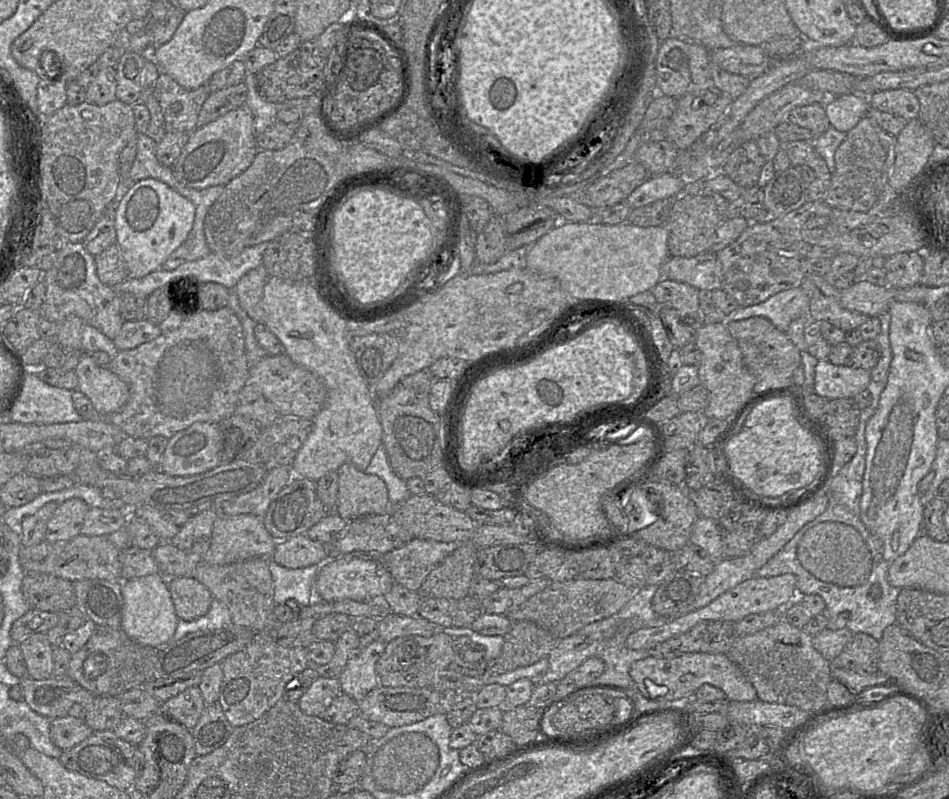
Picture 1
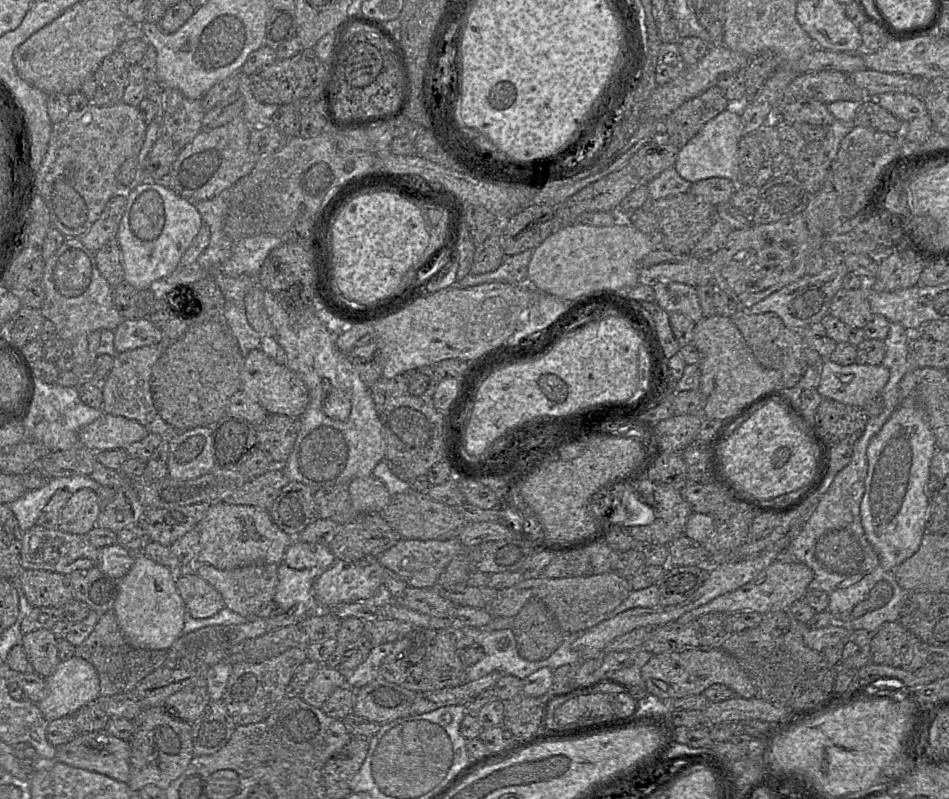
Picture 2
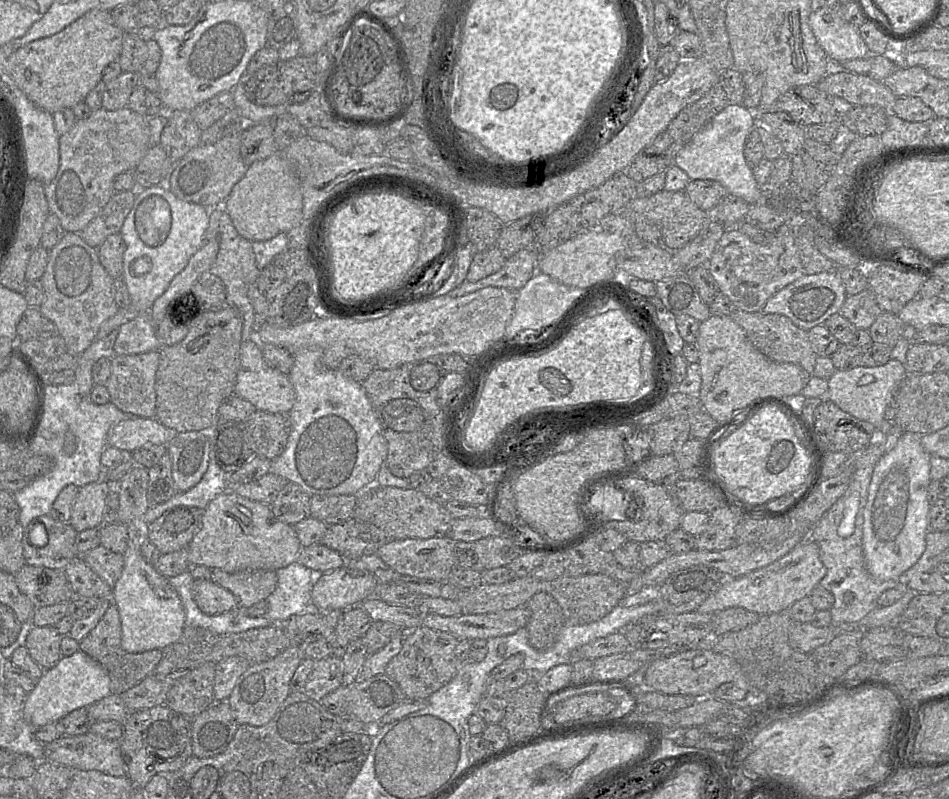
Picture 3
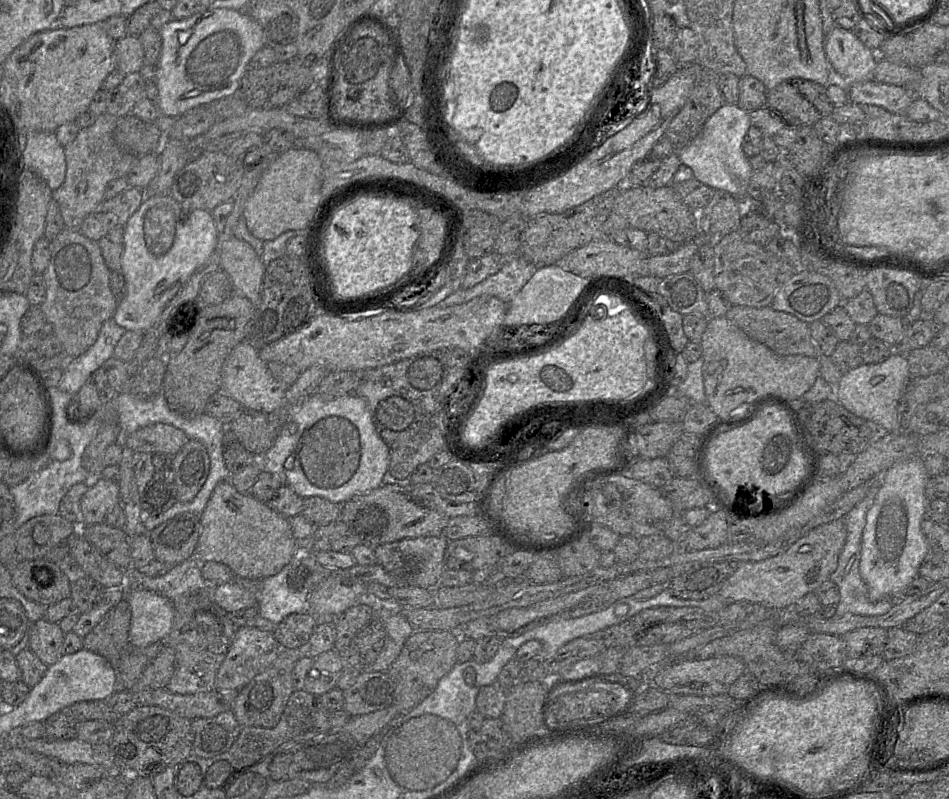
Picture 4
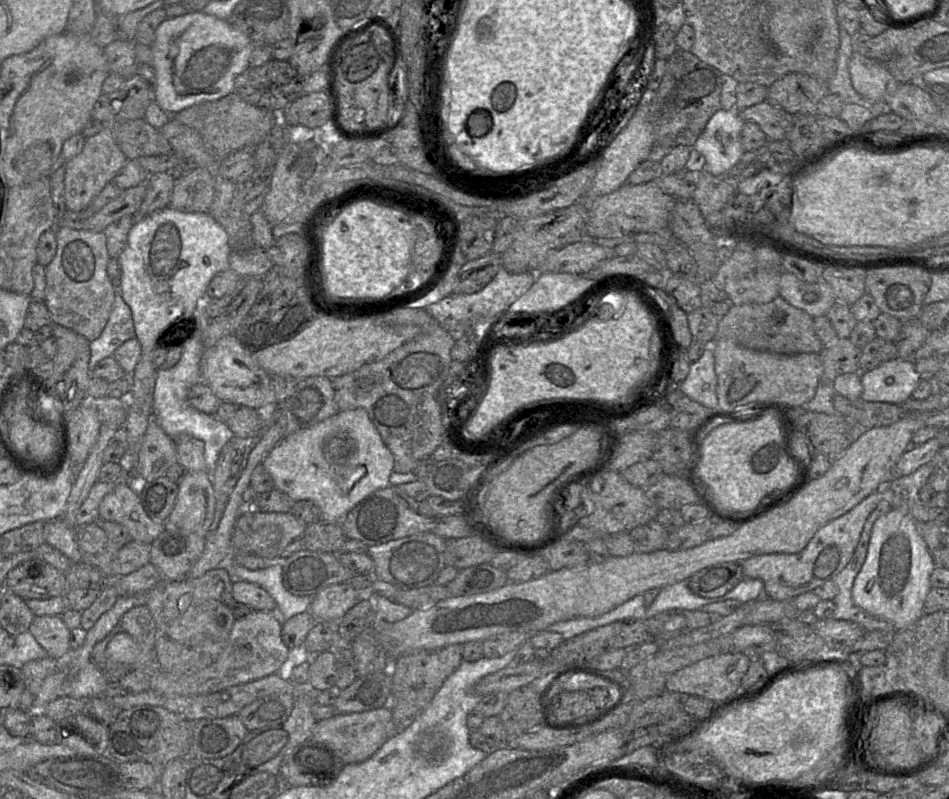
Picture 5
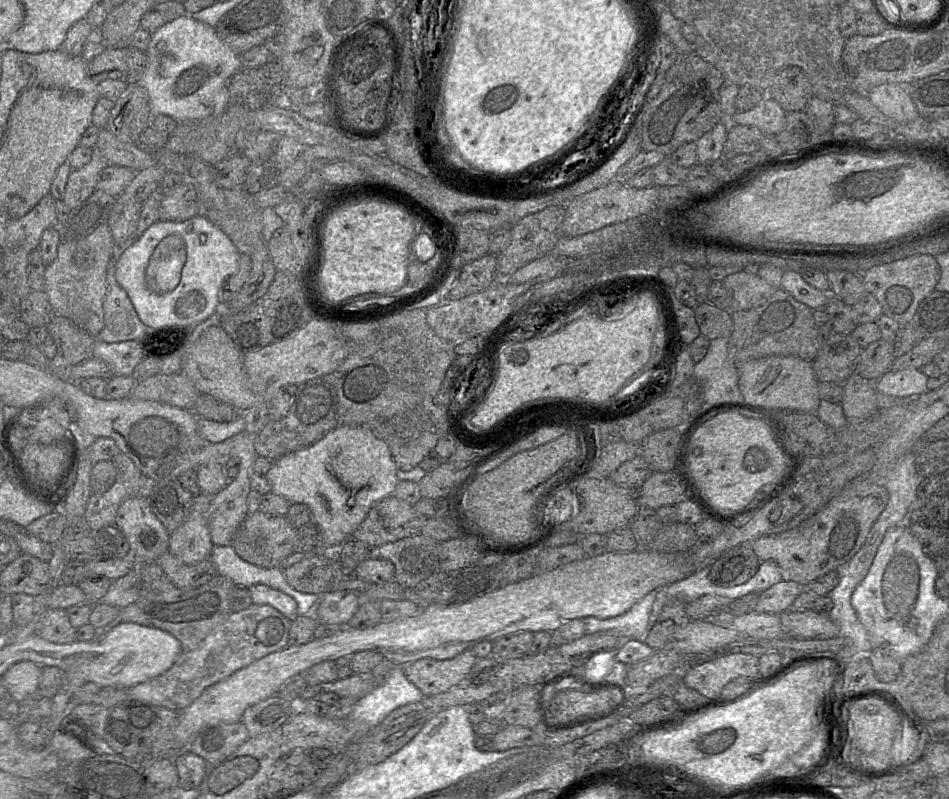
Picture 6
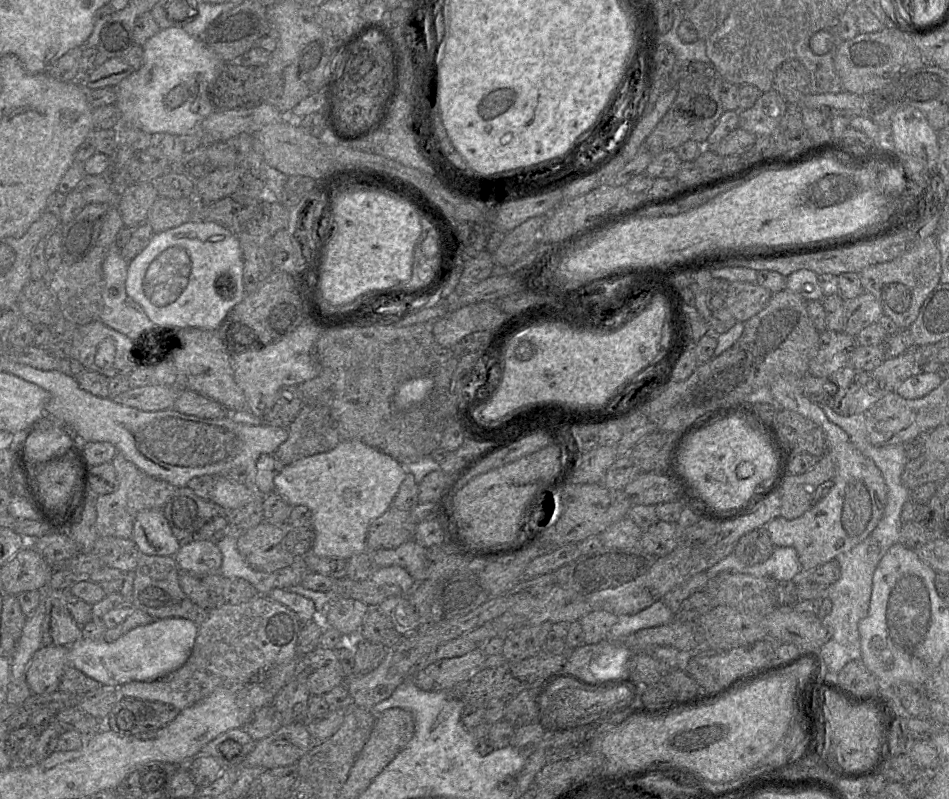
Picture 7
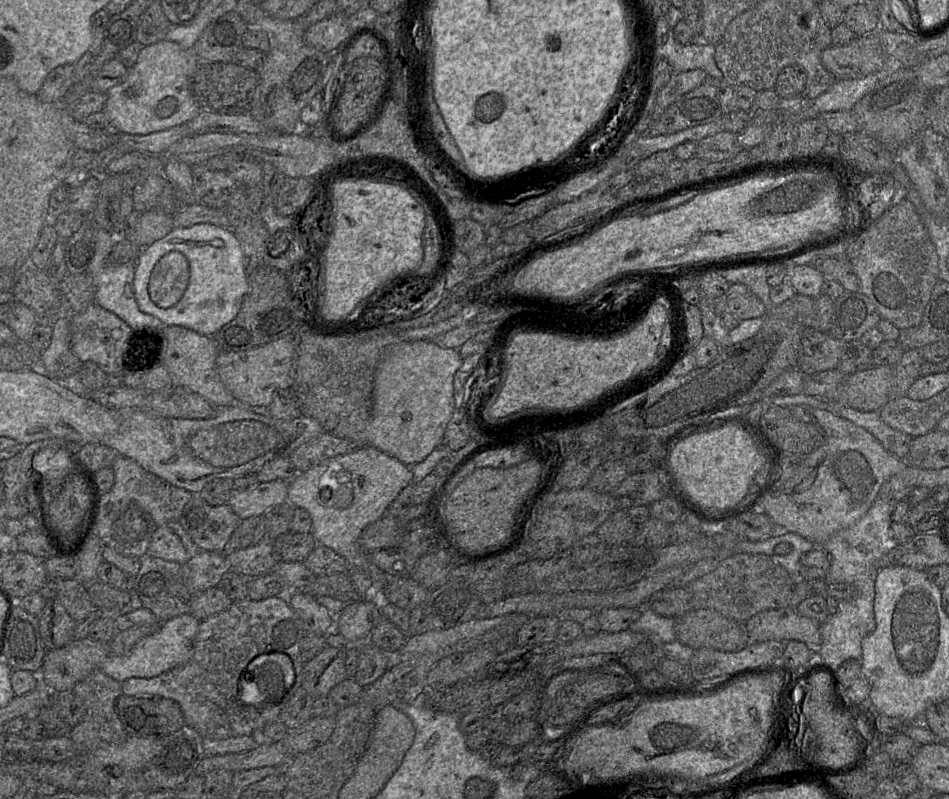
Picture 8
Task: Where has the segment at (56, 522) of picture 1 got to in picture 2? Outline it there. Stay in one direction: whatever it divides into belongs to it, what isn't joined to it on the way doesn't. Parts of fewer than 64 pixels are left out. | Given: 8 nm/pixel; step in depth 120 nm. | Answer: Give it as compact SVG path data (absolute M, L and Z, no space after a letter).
M90 488L72 493L60 511L57 529L78 535L87 533L96 525L102 503Z

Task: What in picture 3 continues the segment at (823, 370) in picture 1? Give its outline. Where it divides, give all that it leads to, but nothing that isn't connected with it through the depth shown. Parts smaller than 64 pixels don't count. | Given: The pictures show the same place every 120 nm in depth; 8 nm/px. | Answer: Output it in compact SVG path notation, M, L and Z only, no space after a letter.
M892 358L886 364L877 367L858 366L847 370L836 370L828 379L826 398L855 418L874 425L880 435L894 439L903 432L899 432L899 428L893 422L885 419L885 409L894 399L906 374L906 366Z

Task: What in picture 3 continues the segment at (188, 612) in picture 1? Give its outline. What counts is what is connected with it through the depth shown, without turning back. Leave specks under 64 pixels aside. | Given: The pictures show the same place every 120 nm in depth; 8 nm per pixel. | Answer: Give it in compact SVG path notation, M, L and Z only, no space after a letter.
M210 579L194 580L193 597L200 611L209 616L220 615L238 607L235 596Z

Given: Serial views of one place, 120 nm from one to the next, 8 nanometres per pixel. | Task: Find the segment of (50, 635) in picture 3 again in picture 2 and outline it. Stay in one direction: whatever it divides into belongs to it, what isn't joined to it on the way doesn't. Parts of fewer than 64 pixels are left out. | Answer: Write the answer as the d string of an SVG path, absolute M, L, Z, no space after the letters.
M38 629L24 634L21 645L31 662L34 673L47 678L61 662L58 639L52 629Z

